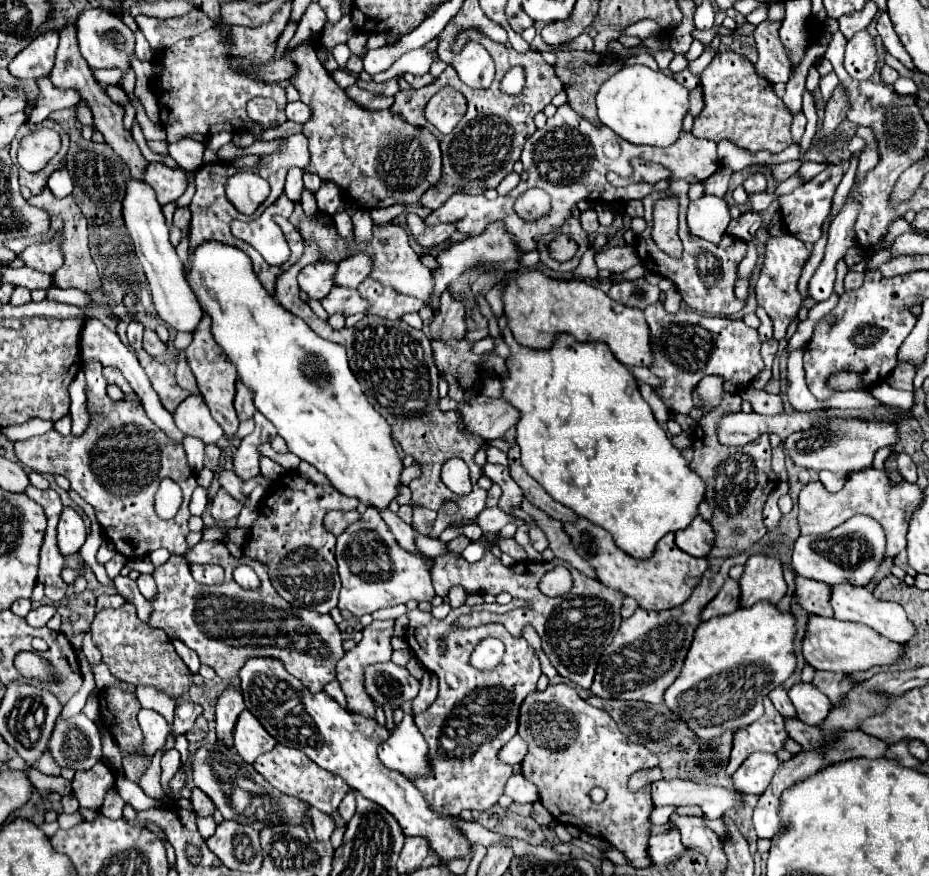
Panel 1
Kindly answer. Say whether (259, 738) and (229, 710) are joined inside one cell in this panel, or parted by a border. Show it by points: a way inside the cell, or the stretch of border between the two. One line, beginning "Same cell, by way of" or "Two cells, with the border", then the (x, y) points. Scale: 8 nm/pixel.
Two cells, with the border (233, 750), (234, 728), (236, 727), (238, 718), (241, 716), (241, 713), (245, 709)

